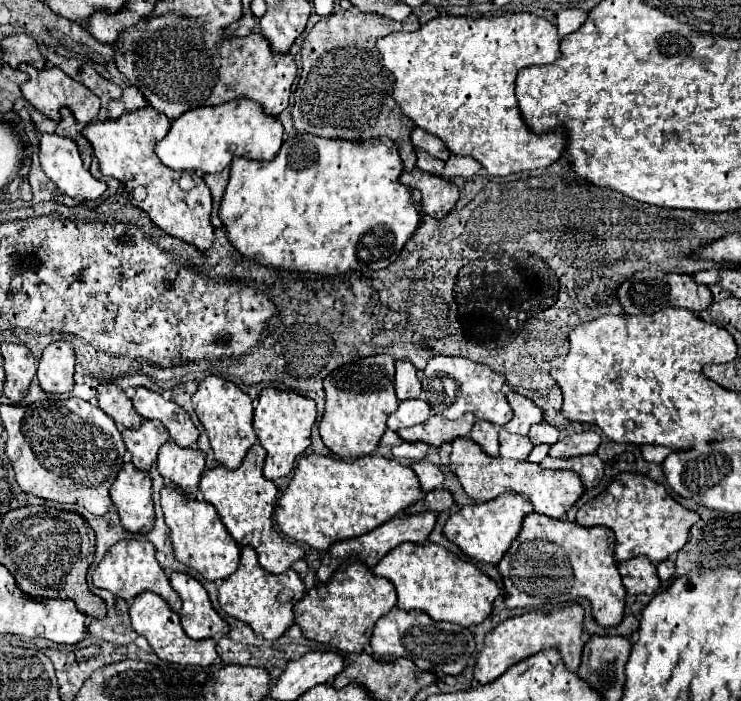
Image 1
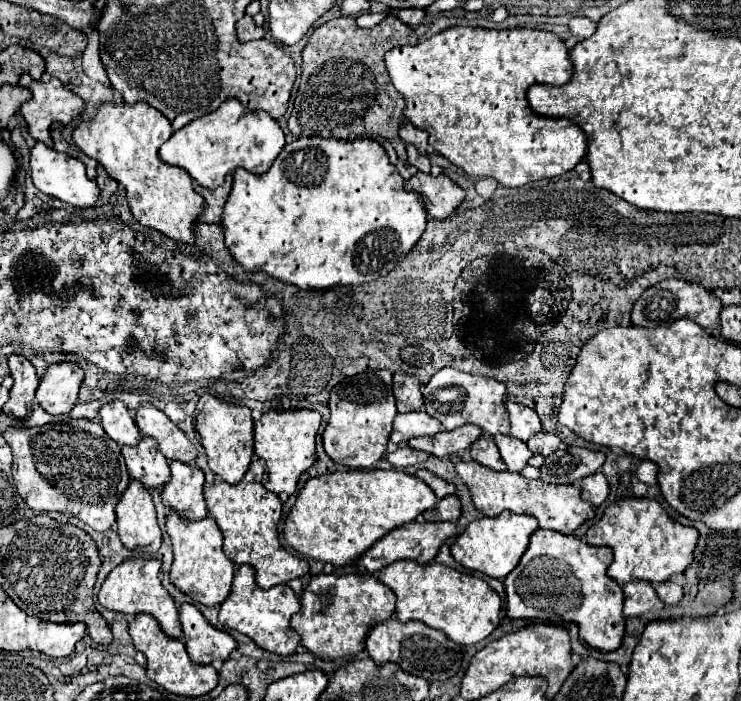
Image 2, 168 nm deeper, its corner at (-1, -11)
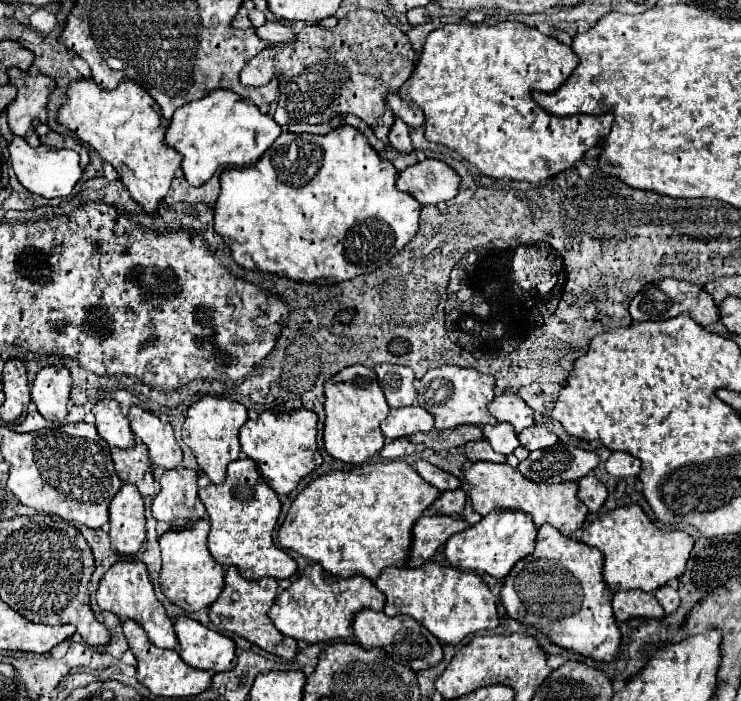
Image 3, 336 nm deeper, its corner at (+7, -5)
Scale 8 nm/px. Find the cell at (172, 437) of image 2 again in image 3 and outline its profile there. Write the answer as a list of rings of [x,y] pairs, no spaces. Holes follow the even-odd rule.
[[[142,407],[128,409],[128,421],[136,437],[148,447],[148,457],[152,465],[174,469],[182,463],[182,449],[174,437],[172,425],[160,421],[154,413]]]

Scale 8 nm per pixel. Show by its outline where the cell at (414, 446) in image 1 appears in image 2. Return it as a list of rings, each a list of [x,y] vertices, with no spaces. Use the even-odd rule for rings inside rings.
[[[400,445],[400,447],[398,447],[394,453],[390,453],[386,459],[388,459],[396,469],[402,469],[402,467],[418,465],[418,463],[426,461],[426,459],[428,459],[428,453],[424,453],[424,451],[414,451],[414,449],[410,449],[408,445]]]

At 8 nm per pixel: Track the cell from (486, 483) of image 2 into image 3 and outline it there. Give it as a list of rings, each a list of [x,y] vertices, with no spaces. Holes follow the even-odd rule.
[[[472,463],[464,469],[466,481],[470,485],[470,501],[476,513],[482,517],[488,515],[494,509],[518,509],[524,513],[530,513],[534,523],[540,527],[544,523],[554,525],[562,535],[572,535],[582,527],[588,515],[588,507],[576,497],[578,483],[560,483],[560,485],[548,485],[548,483],[534,483],[528,481],[518,469],[512,469],[508,463],[496,465],[496,463]]]

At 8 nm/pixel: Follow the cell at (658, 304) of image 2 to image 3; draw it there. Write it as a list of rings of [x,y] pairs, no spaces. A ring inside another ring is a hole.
[[[664,279],[658,285],[652,285],[644,291],[640,291],[632,303],[630,303],[630,315],[634,321],[660,321],[660,319],[672,319],[678,317],[680,313],[688,313],[692,315],[692,319],[696,323],[700,323],[702,327],[718,321],[718,309],[716,303],[712,299],[712,295],[708,295],[704,289],[686,283],[686,281],[676,281],[676,279]]]

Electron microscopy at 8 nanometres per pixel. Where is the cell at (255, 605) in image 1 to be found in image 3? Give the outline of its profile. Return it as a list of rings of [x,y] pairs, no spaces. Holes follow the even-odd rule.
[[[228,567],[226,569],[226,585],[224,585],[218,601],[208,609],[208,615],[216,627],[236,633],[272,655],[278,655],[282,659],[294,659],[294,655],[298,653],[296,639],[282,635],[268,617],[268,609],[272,607],[276,595],[278,595],[276,579],[264,577],[260,581],[248,581],[236,571],[236,567]]]

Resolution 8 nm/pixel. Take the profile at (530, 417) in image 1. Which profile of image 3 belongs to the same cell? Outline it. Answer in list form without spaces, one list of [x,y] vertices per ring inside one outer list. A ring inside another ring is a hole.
[[[504,393],[500,397],[494,397],[490,401],[488,409],[498,421],[510,423],[516,433],[520,433],[522,429],[526,429],[534,423],[532,409],[516,393]]]

